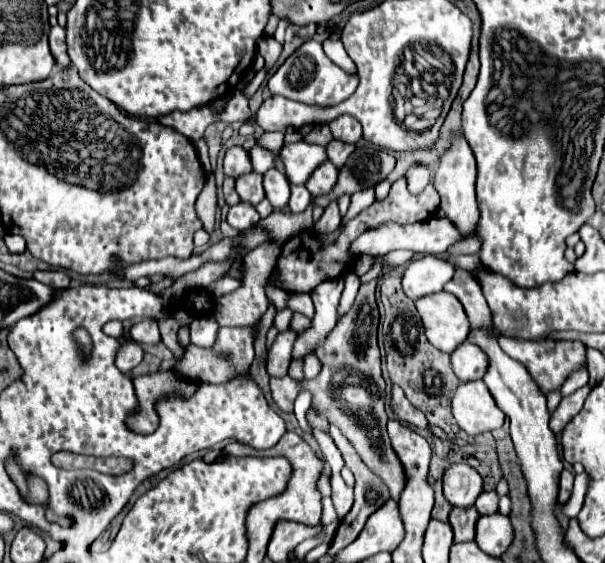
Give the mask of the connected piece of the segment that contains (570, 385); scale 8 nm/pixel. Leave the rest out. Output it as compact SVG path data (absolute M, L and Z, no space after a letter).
M587 367L573 371L573 373L567 377L565 385L561 385L561 395L563 395L563 397L565 397L565 395L571 395L571 393L573 393L573 391L577 391L579 387L583 387L583 385L587 383L587 379L589 379Z

